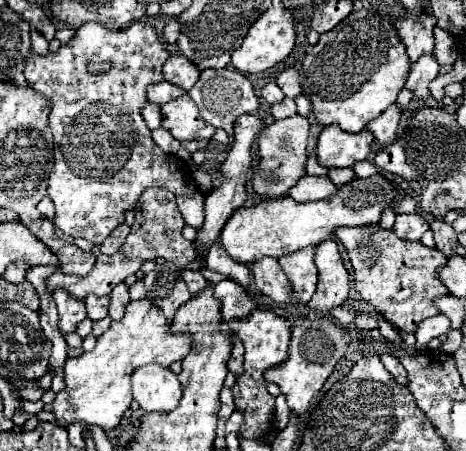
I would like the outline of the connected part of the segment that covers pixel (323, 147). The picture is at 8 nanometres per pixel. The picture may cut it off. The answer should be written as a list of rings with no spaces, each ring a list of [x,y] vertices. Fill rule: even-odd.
[[[328,126],[322,130],[316,142],[316,158],[324,168],[352,168],[356,162],[364,160],[372,150],[374,136],[368,130],[360,134],[348,134],[338,126]]]

